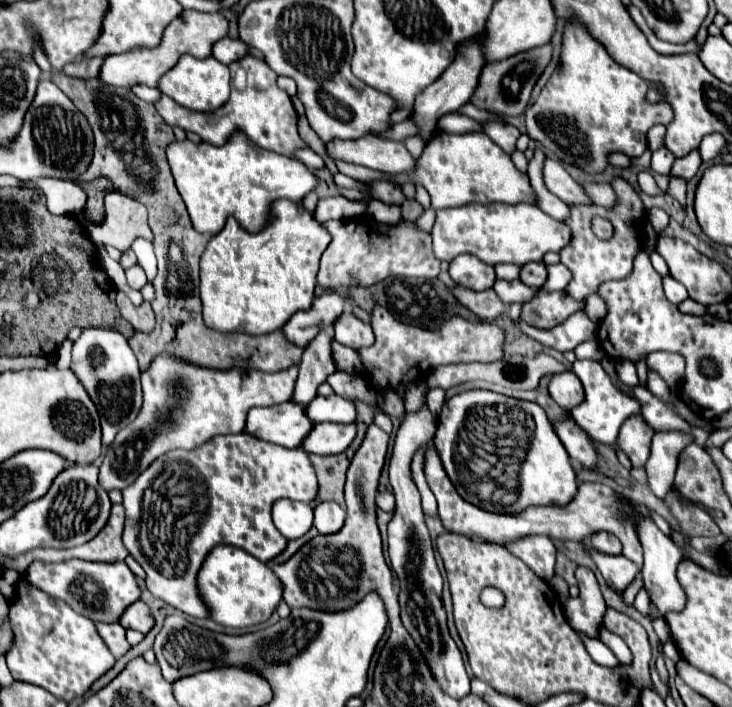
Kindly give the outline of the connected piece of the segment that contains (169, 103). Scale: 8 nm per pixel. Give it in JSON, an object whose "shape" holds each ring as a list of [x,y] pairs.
{"shape":[[[247,54],[231,66],[231,98],[229,102],[215,112],[193,112],[179,106],[169,96],[161,96],[159,104],[155,104],[157,112],[169,126],[179,126],[185,132],[195,132],[203,142],[221,146],[225,144],[233,132],[243,132],[249,140],[265,150],[273,150],[285,156],[293,156],[293,150],[305,148],[307,144],[297,134],[297,114],[291,104],[287,92],[277,86],[277,74],[257,56]]]}

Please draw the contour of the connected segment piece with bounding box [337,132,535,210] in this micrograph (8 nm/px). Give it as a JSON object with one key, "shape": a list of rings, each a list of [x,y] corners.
{"shape":[[[437,132],[431,142],[423,148],[423,154],[417,158],[417,164],[411,172],[403,174],[385,174],[379,170],[371,170],[365,166],[355,166],[347,162],[337,162],[341,174],[351,176],[361,182],[377,182],[389,180],[395,184],[421,184],[427,188],[431,196],[431,206],[435,210],[449,208],[449,206],[463,206],[463,204],[491,204],[491,202],[533,202],[535,194],[531,190],[527,174],[519,172],[511,162],[511,156],[505,154],[487,134],[483,132],[469,132],[469,134],[445,134]]]}

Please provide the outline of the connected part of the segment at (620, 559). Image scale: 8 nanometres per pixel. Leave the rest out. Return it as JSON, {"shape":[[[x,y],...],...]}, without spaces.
{"shape":[[[585,544],[585,550],[597,564],[597,568],[603,574],[603,578],[607,580],[607,584],[613,586],[615,590],[625,590],[631,584],[631,580],[635,578],[635,574],[639,572],[639,568],[621,554],[619,556],[603,554],[603,552],[595,550],[591,544]]]}

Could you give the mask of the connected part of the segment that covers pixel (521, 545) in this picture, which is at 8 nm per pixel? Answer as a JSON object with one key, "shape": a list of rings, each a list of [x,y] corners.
{"shape":[[[529,536],[523,538],[515,544],[507,546],[513,554],[521,556],[525,560],[525,564],[545,582],[549,582],[549,578],[553,576],[553,568],[555,568],[555,544],[551,538],[547,536]]]}

